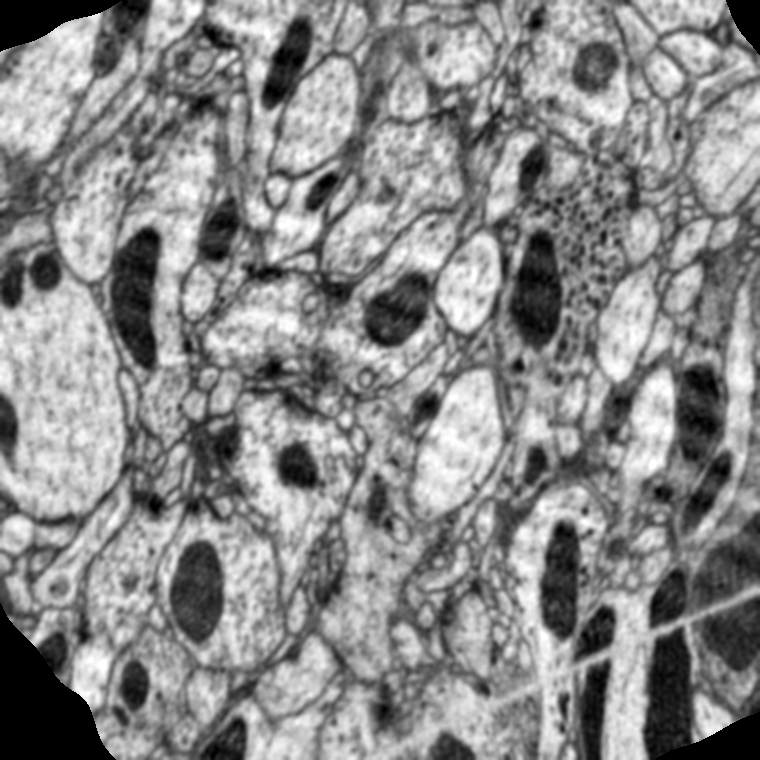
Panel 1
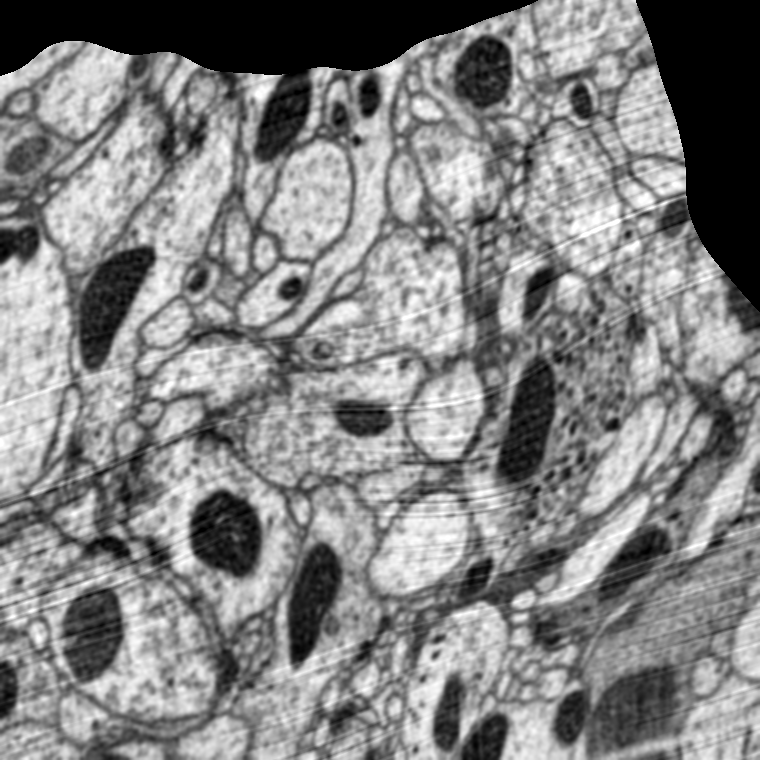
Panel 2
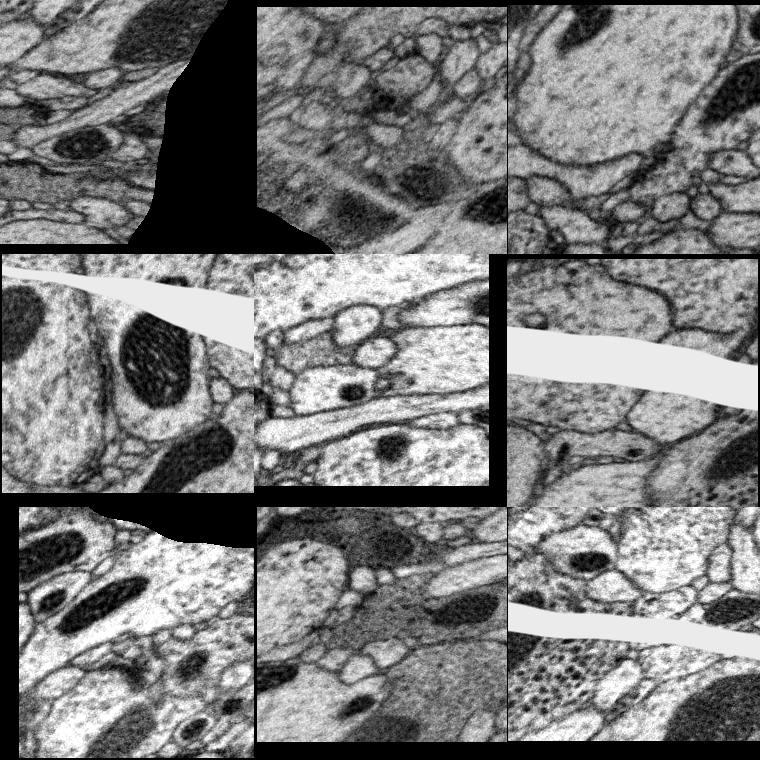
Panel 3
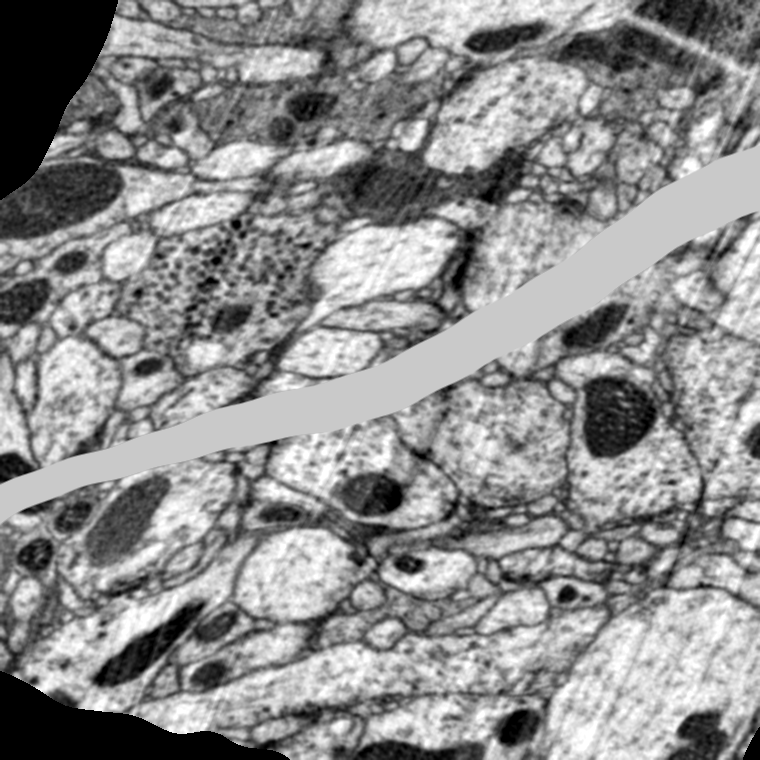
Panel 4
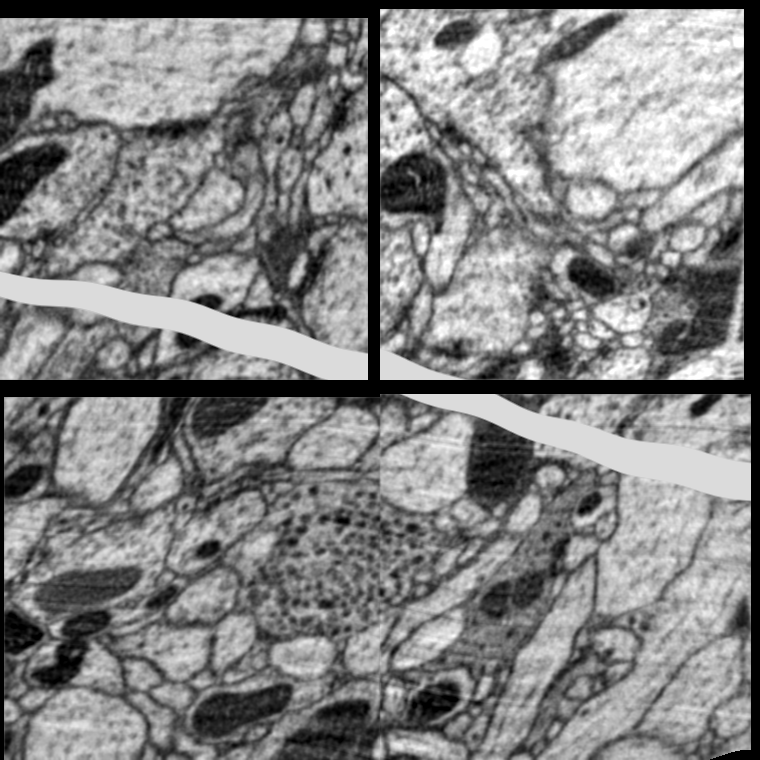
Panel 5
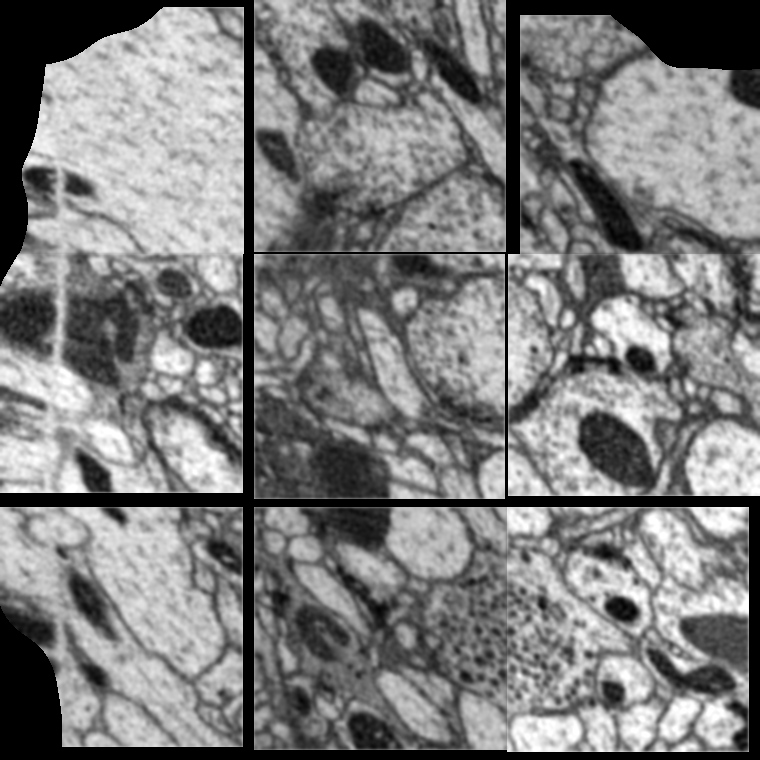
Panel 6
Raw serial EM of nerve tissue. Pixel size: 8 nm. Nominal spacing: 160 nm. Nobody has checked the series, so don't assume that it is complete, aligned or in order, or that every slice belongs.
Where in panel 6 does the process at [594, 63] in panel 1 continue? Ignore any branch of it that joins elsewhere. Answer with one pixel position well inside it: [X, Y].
[638, 726]

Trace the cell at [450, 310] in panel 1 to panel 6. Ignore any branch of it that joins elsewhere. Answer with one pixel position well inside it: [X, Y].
[513, 484]

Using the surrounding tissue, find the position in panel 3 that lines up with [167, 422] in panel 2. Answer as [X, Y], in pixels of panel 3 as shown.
[703, 236]

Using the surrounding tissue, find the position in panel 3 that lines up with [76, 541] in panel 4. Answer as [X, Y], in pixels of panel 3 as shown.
[191, 707]

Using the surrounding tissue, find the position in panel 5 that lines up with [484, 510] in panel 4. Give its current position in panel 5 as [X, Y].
[303, 292]

